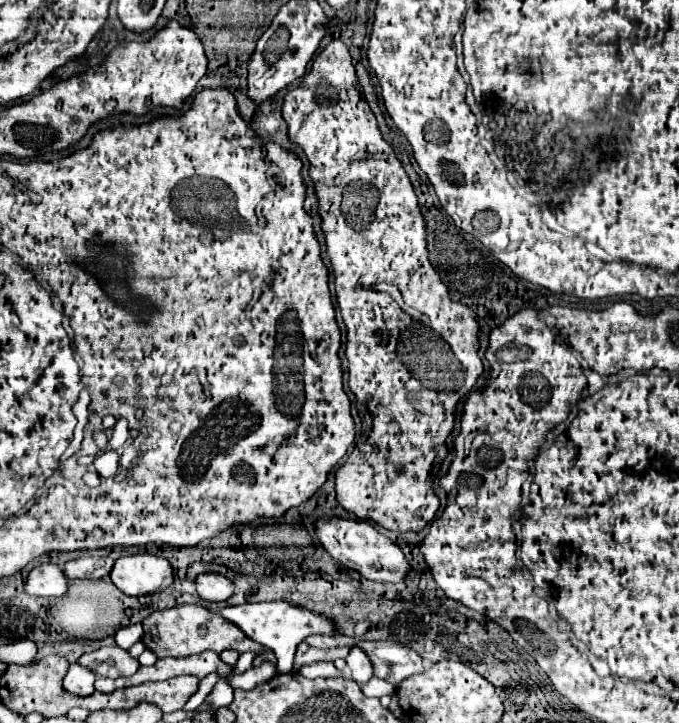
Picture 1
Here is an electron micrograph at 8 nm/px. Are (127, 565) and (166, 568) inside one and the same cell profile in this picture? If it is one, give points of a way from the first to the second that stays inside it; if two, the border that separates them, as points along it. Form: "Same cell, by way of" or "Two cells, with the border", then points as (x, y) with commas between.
Same cell, by way of (145, 572)

